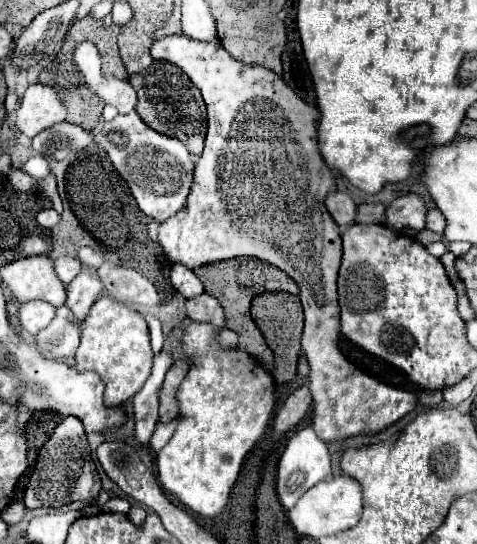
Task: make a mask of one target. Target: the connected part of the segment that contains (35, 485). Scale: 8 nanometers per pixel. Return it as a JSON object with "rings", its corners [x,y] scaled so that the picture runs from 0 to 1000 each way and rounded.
{"rings":[[[155,763],[130,767],[105,807],[84,825],[71,869],[63,873],[50,906],[50,928],[59,936],[84,936],[84,932],[130,932],[151,921],[197,925],[205,917],[210,899],[214,899],[210,877],[184,829],[184,807],[172,774]]]}

